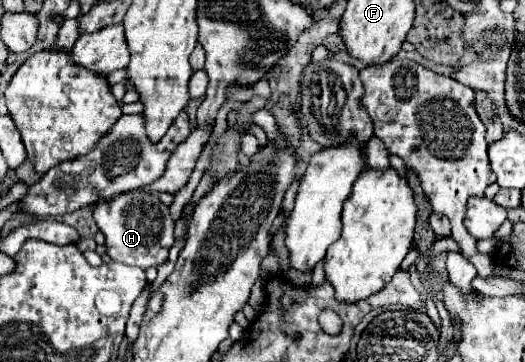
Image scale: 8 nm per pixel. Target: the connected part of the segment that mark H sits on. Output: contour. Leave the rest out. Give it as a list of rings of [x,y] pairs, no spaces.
[[[133,190],[117,194],[115,198],[103,198],[93,204],[93,218],[99,230],[105,234],[107,254],[121,264],[139,266],[147,270],[149,266],[159,266],[167,260],[169,248],[173,246],[173,226],[169,208],[151,192]]]

